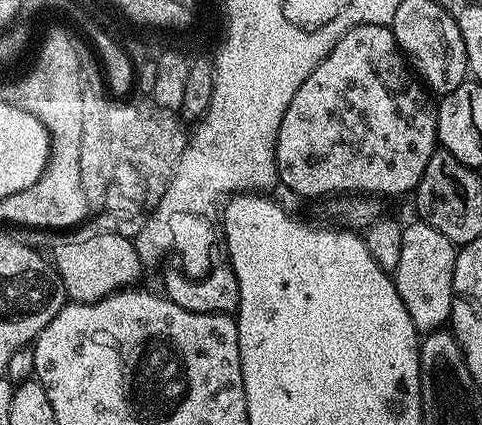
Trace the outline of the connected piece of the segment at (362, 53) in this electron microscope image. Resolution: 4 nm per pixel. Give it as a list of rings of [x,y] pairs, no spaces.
[[[364,24],[353,26],[343,38],[328,52],[328,56],[316,67],[296,88],[296,96],[292,96],[292,104],[288,104],[288,112],[284,112],[284,120],[280,120],[280,132],[276,140],[274,155],[278,161],[278,182],[286,185],[294,194],[302,198],[322,198],[327,196],[345,196],[357,194],[359,196],[383,196],[382,194],[406,194],[417,187],[420,176],[424,176],[424,168],[428,168],[428,160],[438,146],[438,112],[436,102],[428,93],[425,85],[416,77],[413,69],[408,65],[398,42],[394,38],[394,31],[389,26]]]

